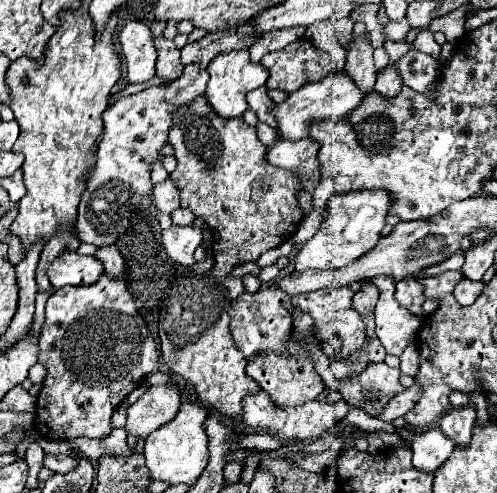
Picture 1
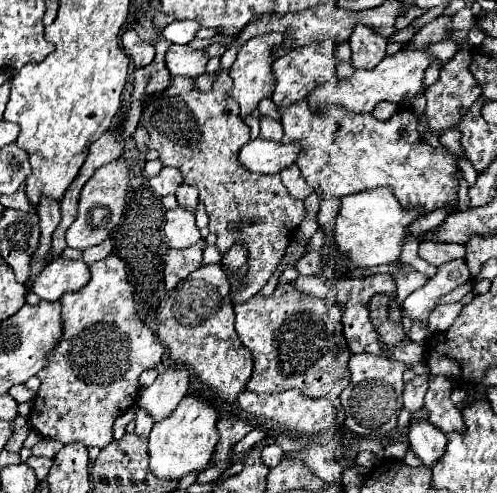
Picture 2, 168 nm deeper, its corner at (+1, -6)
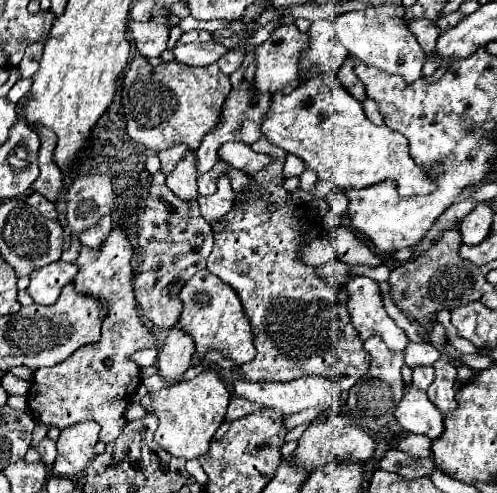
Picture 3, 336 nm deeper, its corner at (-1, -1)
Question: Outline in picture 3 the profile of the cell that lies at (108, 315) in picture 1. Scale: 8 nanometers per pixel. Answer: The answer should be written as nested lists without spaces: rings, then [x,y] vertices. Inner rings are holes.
[[[114,227],[110,231],[110,235],[106,237],[106,241],[100,245],[100,249],[88,249],[86,245],[82,245],[80,255],[74,259],[74,263],[80,267],[74,277],[76,291],[94,295],[94,297],[102,299],[104,303],[108,303],[110,315],[104,319],[100,343],[80,347],[66,361],[54,365],[54,367],[42,367],[34,373],[32,389],[28,393],[28,407],[30,407],[32,417],[38,423],[42,421],[46,425],[56,425],[58,429],[66,429],[68,425],[74,425],[80,421],[96,421],[102,427],[100,441],[104,441],[104,443],[116,441],[116,437],[122,433],[122,429],[126,425],[126,419],[124,419],[126,405],[132,403],[132,397],[136,395],[136,389],[142,383],[140,367],[136,363],[132,363],[128,357],[130,357],[130,353],[134,353],[142,347],[156,347],[156,337],[140,323],[140,317],[138,317],[138,309],[136,309],[136,301],[134,301],[134,293],[132,293],[132,265],[130,265],[132,255],[134,255],[132,243],[124,235],[124,231]]]

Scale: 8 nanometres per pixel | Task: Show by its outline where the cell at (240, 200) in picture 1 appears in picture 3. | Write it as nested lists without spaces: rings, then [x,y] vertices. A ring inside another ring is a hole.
[[[136,55],[122,77],[122,109],[126,133],[132,141],[156,151],[176,143],[186,143],[188,149],[198,149],[204,133],[220,119],[220,107],[226,93],[232,89],[228,75],[216,63],[206,67],[188,67],[178,61],[152,67],[142,55]]]

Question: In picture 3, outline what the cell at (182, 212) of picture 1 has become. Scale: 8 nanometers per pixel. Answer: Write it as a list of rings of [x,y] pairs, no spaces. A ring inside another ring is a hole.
[[[246,79],[238,87],[232,87],[232,91],[228,93],[228,97],[222,105],[218,125],[204,135],[204,139],[202,139],[202,143],[196,151],[198,153],[198,175],[204,175],[206,171],[210,171],[216,165],[216,151],[224,143],[228,143],[228,141],[240,141],[240,143],[246,143],[246,145],[256,143],[262,137],[260,125],[262,125],[262,117],[264,117],[268,105],[270,105],[270,95],[254,91],[252,85]]]

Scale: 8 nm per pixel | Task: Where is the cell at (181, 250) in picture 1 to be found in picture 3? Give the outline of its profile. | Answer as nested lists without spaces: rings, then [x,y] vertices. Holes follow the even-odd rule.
[[[186,151],[186,155],[180,159],[176,169],[166,177],[166,187],[174,191],[176,197],[190,201],[198,197],[198,185],[196,185],[196,151]]]

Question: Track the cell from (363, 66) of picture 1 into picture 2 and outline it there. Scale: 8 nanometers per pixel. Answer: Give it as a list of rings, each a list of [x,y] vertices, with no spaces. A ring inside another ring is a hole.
[[[356,26],[350,36],[352,66],[354,68],[374,68],[386,56],[386,38],[374,34],[370,26]]]

